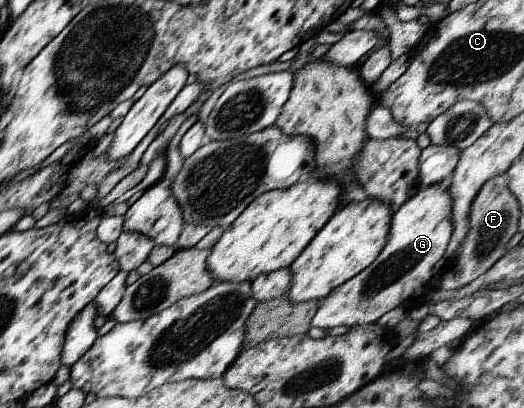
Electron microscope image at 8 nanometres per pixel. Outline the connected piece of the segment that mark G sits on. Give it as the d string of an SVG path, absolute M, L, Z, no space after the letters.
M429 184L427 187L417 188L413 196L403 205L400 205L393 214L387 243L379 252L375 261L372 261L369 267L366 267L361 273L358 273L343 285L336 287L321 301L317 313L310 321L310 327L317 327L317 329L322 327L327 330L331 329L331 327L341 327L341 325L348 328L363 324L374 326L376 321L383 317L387 311L399 307L405 299L420 295L423 286L434 277L433 267L435 267L435 263L446 255L453 228L450 191L447 188L441 189L439 184Z

